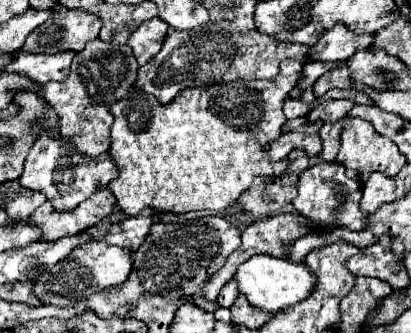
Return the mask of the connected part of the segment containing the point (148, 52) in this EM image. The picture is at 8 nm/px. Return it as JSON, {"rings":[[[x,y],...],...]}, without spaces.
{"rings":[[[152,18],[148,22],[142,22],[134,34],[128,40],[128,46],[134,52],[134,58],[138,60],[138,64],[146,64],[150,62],[162,48],[162,42],[168,34],[168,24],[160,18]]]}

